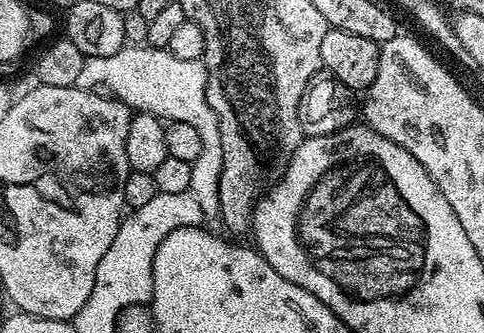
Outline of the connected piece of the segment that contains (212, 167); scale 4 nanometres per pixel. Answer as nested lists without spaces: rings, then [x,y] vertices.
[[[126,44],[119,52],[115,52],[115,56],[85,58],[76,85],[82,88],[100,88],[128,106],[130,111],[154,114],[166,123],[182,122],[195,128],[202,141],[202,148],[190,168],[188,191],[195,196],[195,200],[199,200],[199,208],[203,208],[206,219],[218,217],[218,188],[223,152],[217,121],[205,100],[205,68],[200,61],[178,60],[176,56],[171,56],[168,48]]]

